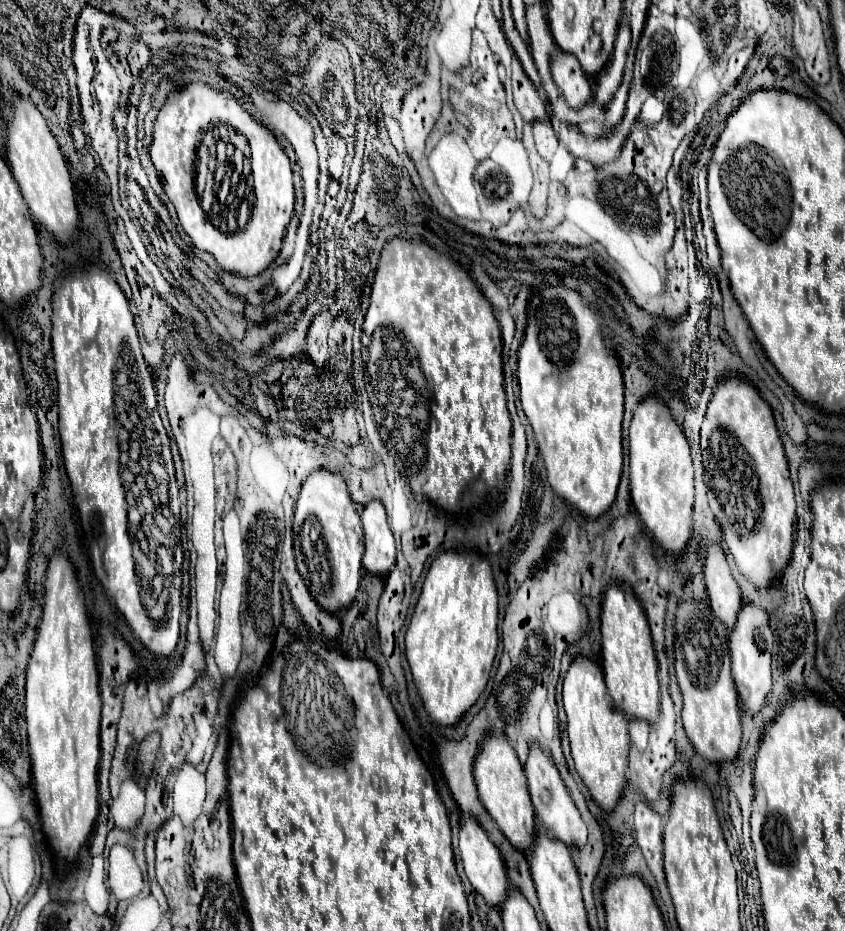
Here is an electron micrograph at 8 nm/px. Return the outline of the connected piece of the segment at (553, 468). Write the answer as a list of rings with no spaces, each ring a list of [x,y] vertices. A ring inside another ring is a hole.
[[[548,286],[536,290],[530,298],[526,336],[518,352],[520,402],[534,430],[538,454],[546,464],[548,482],[560,498],[586,518],[598,518],[610,510],[622,472],[624,384],[616,354],[602,344],[600,326],[600,316],[582,302],[578,292],[564,286]]]

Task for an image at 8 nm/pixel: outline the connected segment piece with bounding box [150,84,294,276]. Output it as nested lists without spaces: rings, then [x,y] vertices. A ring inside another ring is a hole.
[[[190,84],[184,90],[172,92],[162,110],[158,112],[150,156],[162,178],[164,190],[176,208],[180,226],[190,236],[196,248],[212,254],[222,270],[236,276],[256,276],[268,268],[268,264],[280,252],[286,226],[294,212],[294,186],[292,186],[290,162],[270,130],[254,122],[252,116],[230,94],[212,90],[210,86],[204,84]],[[216,124],[230,124],[232,128],[242,132],[248,138],[252,152],[250,154],[252,176],[254,176],[252,190],[256,202],[252,206],[252,218],[248,220],[246,228],[236,234],[224,234],[208,222],[194,186],[200,134]]]

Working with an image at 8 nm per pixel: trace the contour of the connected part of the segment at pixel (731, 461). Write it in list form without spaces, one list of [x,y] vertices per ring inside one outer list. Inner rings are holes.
[[[726,378],[716,386],[700,428],[700,448],[708,502],[728,550],[738,570],[758,590],[764,590],[790,562],[796,500],[772,410],[752,384]]]

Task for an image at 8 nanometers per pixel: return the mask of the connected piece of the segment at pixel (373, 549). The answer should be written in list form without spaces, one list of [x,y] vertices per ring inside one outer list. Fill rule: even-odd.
[[[372,500],[362,512],[364,526],[364,556],[362,564],[366,572],[384,578],[396,560],[394,536],[386,524],[386,512],[380,500]]]

